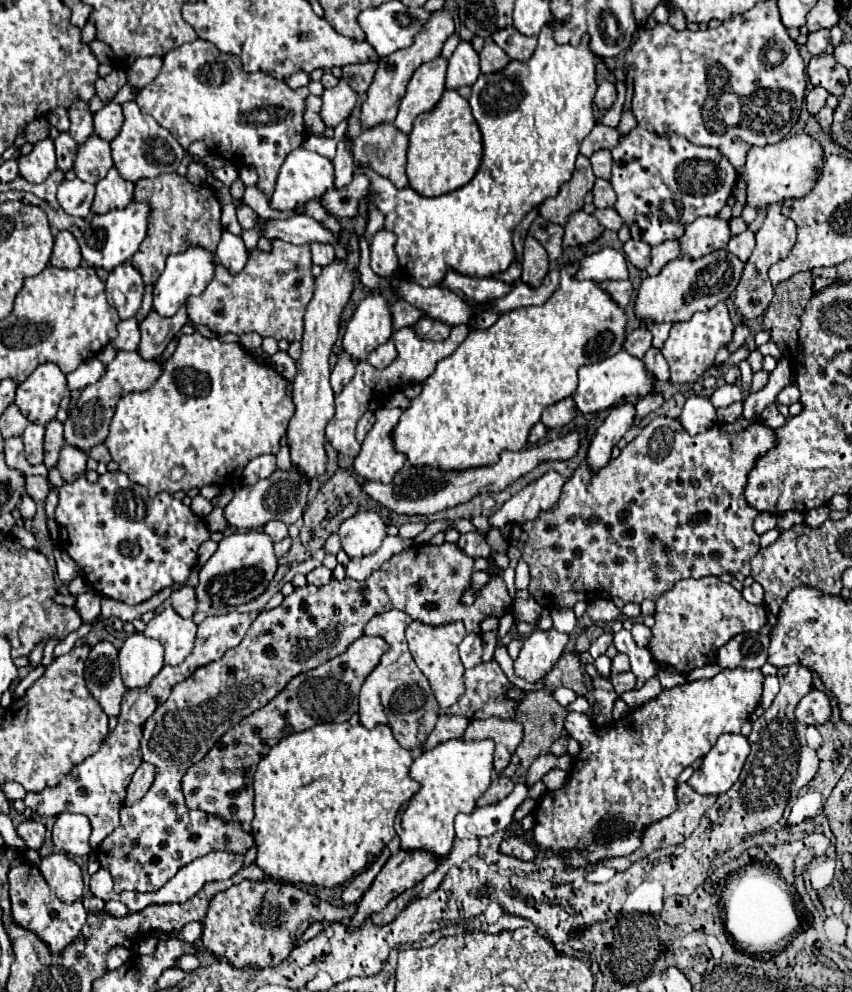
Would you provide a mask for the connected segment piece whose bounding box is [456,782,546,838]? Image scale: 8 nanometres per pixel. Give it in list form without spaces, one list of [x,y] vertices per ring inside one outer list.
[[[542,782],[534,786],[516,784],[514,790],[504,800],[492,806],[486,806],[486,808],[476,808],[472,814],[458,814],[456,816],[456,838],[482,838],[482,836],[494,834],[496,830],[506,830],[508,824],[512,822],[514,810],[526,798],[538,800],[544,792],[546,792],[546,786]]]

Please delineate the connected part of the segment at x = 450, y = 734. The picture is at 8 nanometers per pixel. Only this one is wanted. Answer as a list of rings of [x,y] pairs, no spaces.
[[[440,716],[434,730],[430,732],[430,736],[426,738],[426,742],[422,744],[422,750],[434,748],[436,744],[442,744],[444,740],[454,740],[454,738],[462,738],[466,726],[468,726],[468,718],[464,716]]]

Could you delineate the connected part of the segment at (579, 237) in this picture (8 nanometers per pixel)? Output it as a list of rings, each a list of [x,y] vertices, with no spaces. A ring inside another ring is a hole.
[[[580,210],[568,218],[568,224],[564,226],[564,230],[566,230],[564,246],[568,248],[568,246],[594,242],[604,232],[604,226],[592,214],[586,214],[584,210]]]

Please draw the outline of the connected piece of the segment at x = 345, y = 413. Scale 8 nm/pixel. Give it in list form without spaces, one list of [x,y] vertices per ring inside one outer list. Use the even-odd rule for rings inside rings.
[[[460,324],[460,326],[452,328],[452,334],[444,342],[432,342],[432,340],[420,340],[420,338],[416,338],[414,328],[396,330],[392,334],[392,340],[396,344],[398,358],[386,370],[376,370],[368,362],[360,362],[356,366],[354,378],[336,396],[336,414],[334,414],[334,418],[330,420],[330,424],[326,428],[326,438],[332,444],[332,448],[336,452],[340,452],[340,454],[346,454],[346,456],[354,458],[360,452],[360,444],[354,438],[354,430],[356,430],[356,424],[362,418],[362,414],[368,412],[368,410],[374,412],[374,410],[382,408],[388,402],[388,394],[398,392],[402,386],[410,384],[410,382],[424,382],[434,372],[436,364],[442,358],[450,356],[466,340],[468,332],[470,332],[470,328],[466,324]]]

